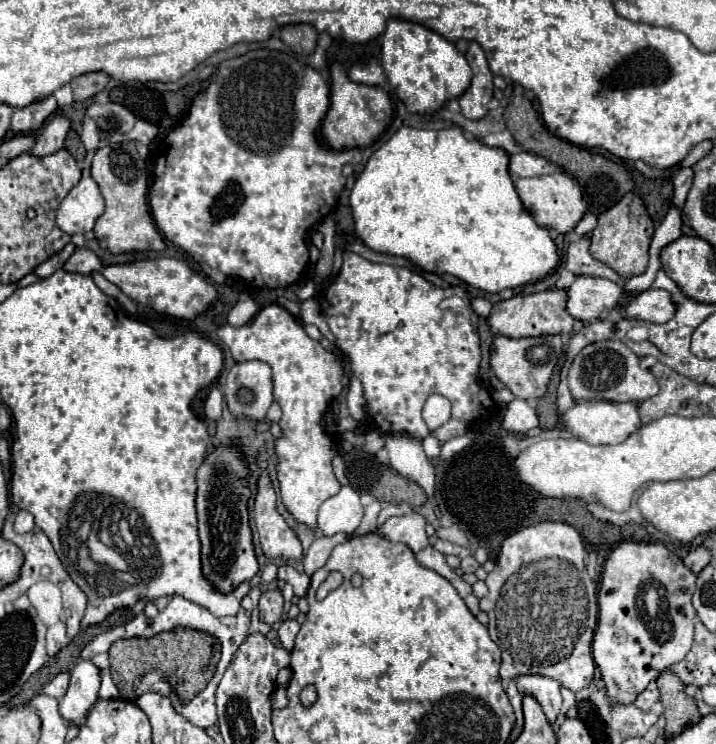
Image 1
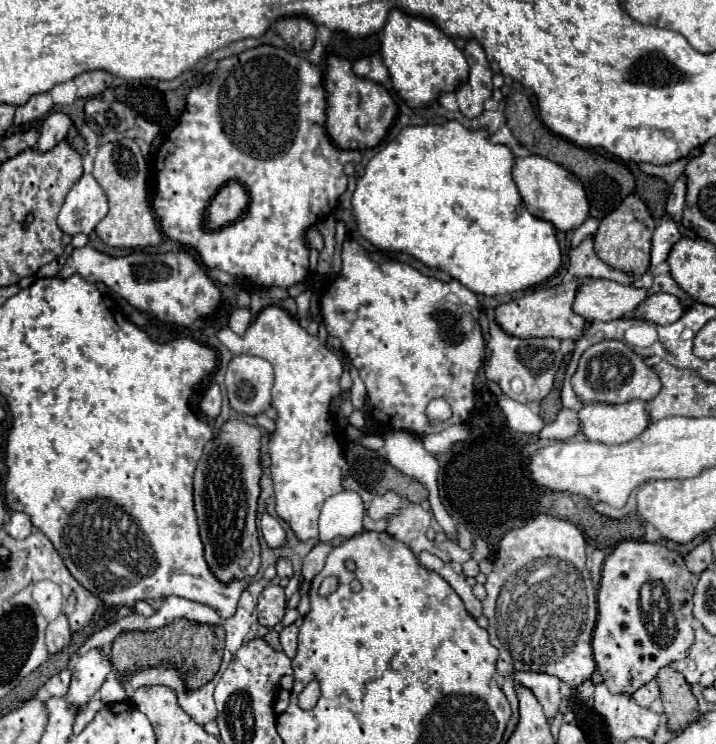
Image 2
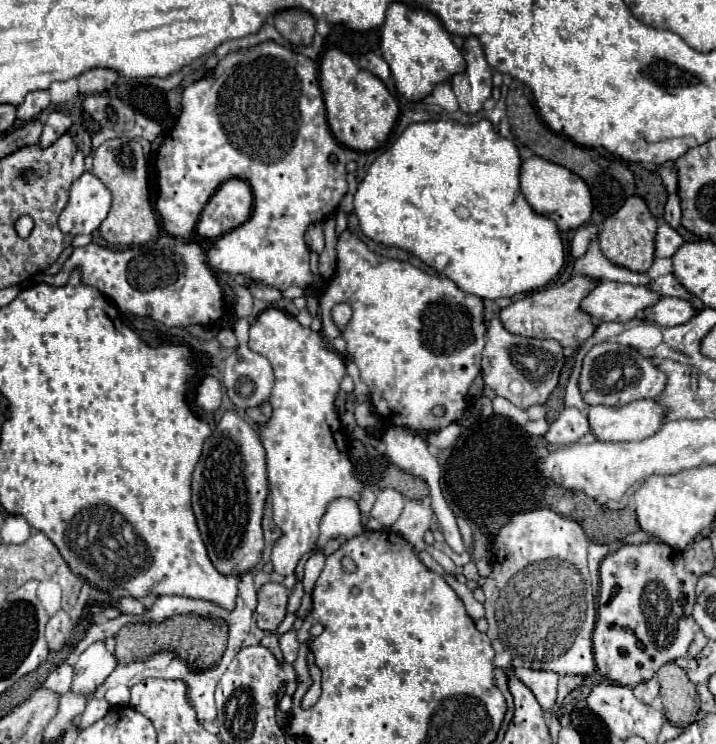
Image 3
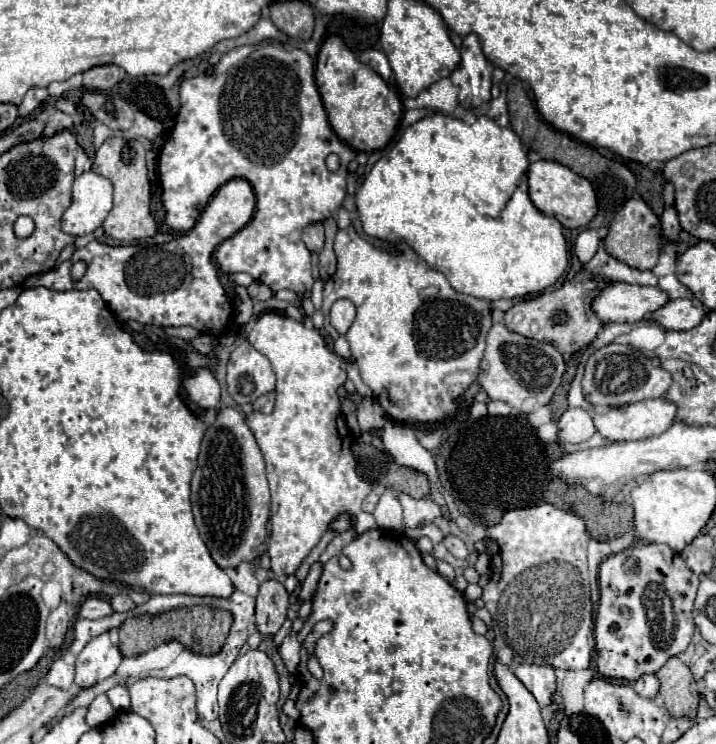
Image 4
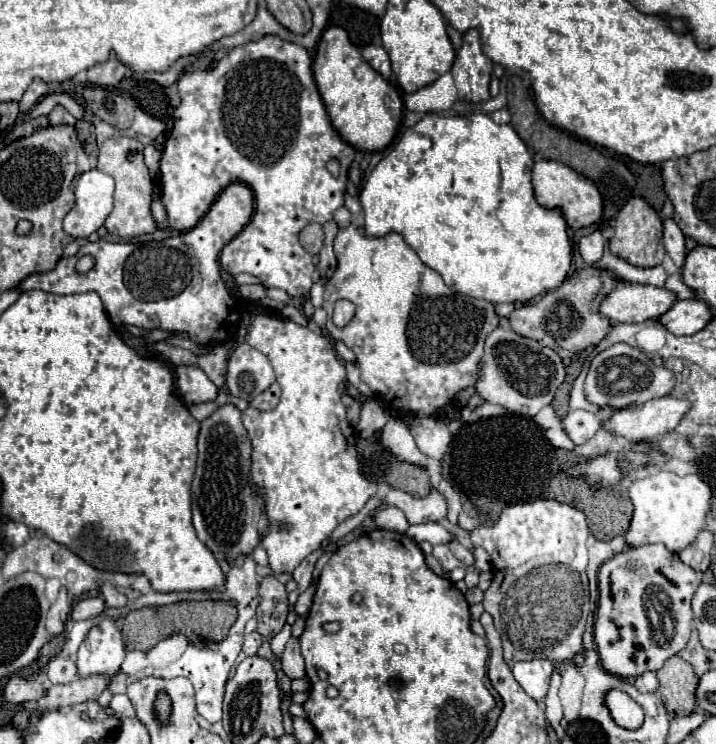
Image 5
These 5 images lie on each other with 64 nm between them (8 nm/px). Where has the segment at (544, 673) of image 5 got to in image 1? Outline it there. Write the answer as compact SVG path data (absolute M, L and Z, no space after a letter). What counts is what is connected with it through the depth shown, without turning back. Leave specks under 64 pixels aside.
M530 674L530 676L516 678L516 688L522 696L532 696L542 706L550 724L556 722L560 706L562 706L560 684L556 680L546 678L546 676Z

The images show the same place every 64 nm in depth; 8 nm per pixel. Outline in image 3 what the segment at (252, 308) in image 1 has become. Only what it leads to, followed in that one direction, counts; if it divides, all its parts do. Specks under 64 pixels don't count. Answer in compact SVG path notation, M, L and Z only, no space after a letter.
M236 318L234 334L236 334L240 346L228 356L226 370L224 370L224 380L222 380L224 386L226 386L228 398L232 400L232 404L236 408L242 408L242 410L260 408L270 398L270 390L274 386L274 372L272 372L270 362L264 356L260 356L260 354L256 354L248 348L248 326L250 324L248 324L246 318Z

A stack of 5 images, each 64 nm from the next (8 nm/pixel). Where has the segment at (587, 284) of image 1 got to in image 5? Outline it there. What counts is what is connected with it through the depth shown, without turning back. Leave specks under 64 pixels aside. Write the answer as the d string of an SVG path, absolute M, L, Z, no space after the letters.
M618 282L616 288L600 302L600 316L616 322L656 320L676 302L676 296L658 286Z

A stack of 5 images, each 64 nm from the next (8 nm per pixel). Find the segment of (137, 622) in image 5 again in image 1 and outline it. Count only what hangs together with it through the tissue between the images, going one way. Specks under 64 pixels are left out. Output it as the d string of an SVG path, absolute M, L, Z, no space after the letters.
M176 628L172 632L162 632L154 638L128 638L118 640L110 648L110 672L112 680L120 690L124 700L134 700L134 682L150 670L162 670L168 684L178 694L180 702L190 702L200 690L206 688L210 678L216 672L216 664L220 660L218 642L204 632L190 630L190 628Z

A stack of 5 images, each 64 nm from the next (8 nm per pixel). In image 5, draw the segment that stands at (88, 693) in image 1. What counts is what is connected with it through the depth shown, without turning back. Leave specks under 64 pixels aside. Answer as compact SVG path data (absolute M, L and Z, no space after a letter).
M104 618L104 622L90 630L82 642L76 658L78 674L86 678L88 674L114 674L126 656L126 646L118 630L118 622Z

